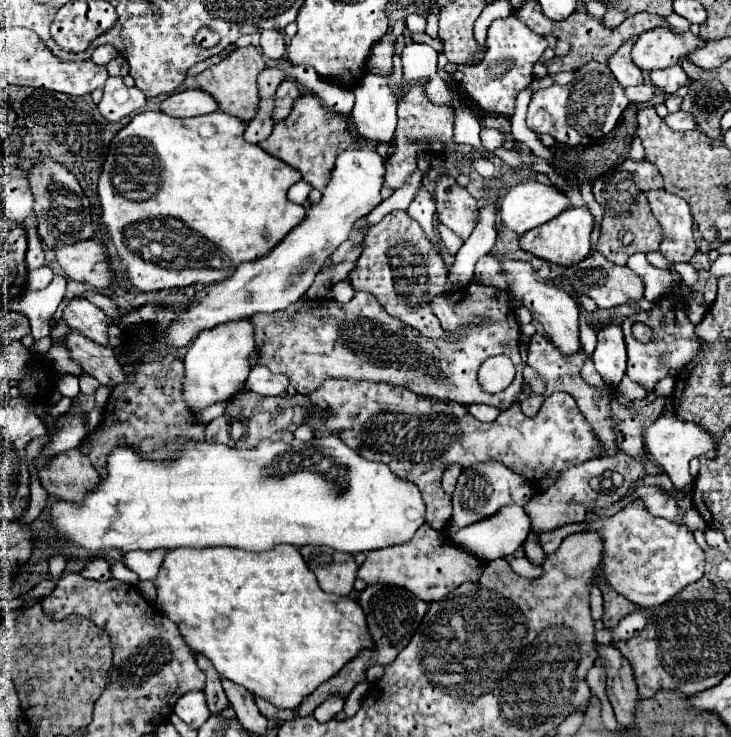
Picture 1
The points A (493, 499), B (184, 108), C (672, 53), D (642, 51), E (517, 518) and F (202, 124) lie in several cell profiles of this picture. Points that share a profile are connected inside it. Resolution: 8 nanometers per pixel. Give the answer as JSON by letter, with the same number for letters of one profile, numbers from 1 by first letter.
{"A":1,"B":2,"C":3,"D":3,"E":4,"F":5}

